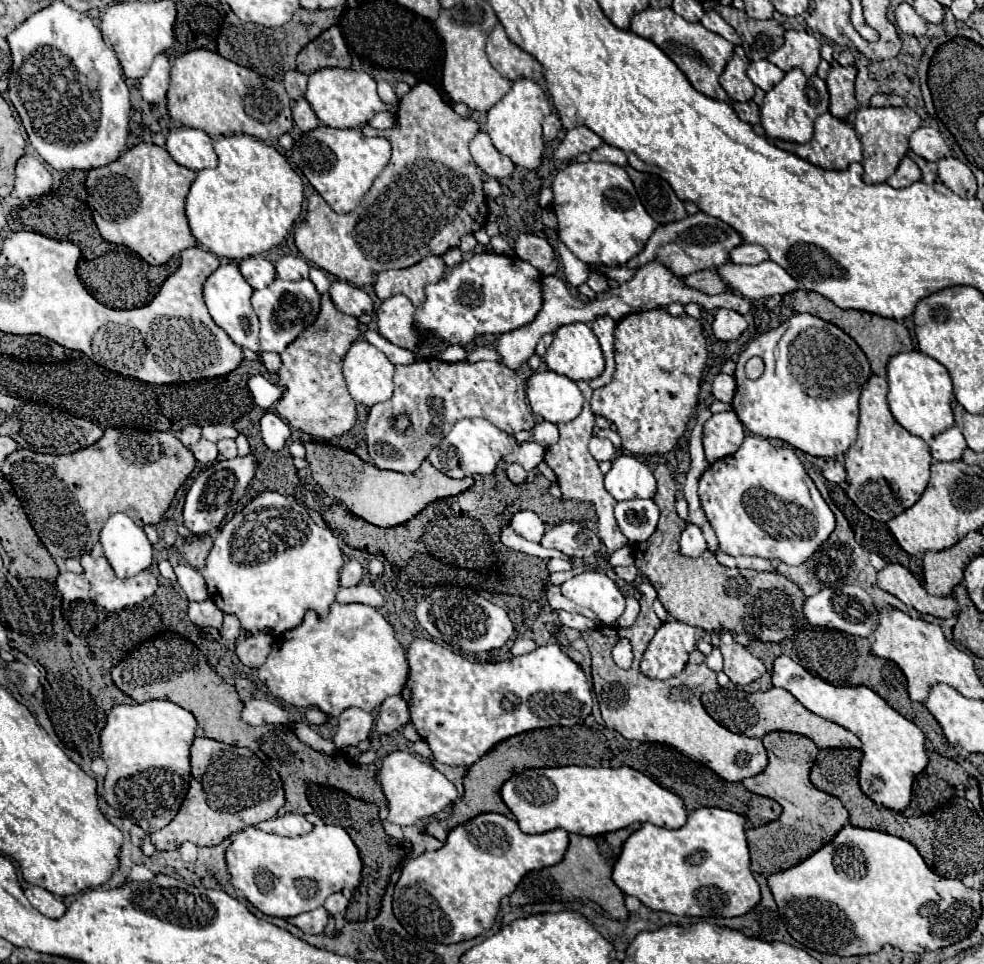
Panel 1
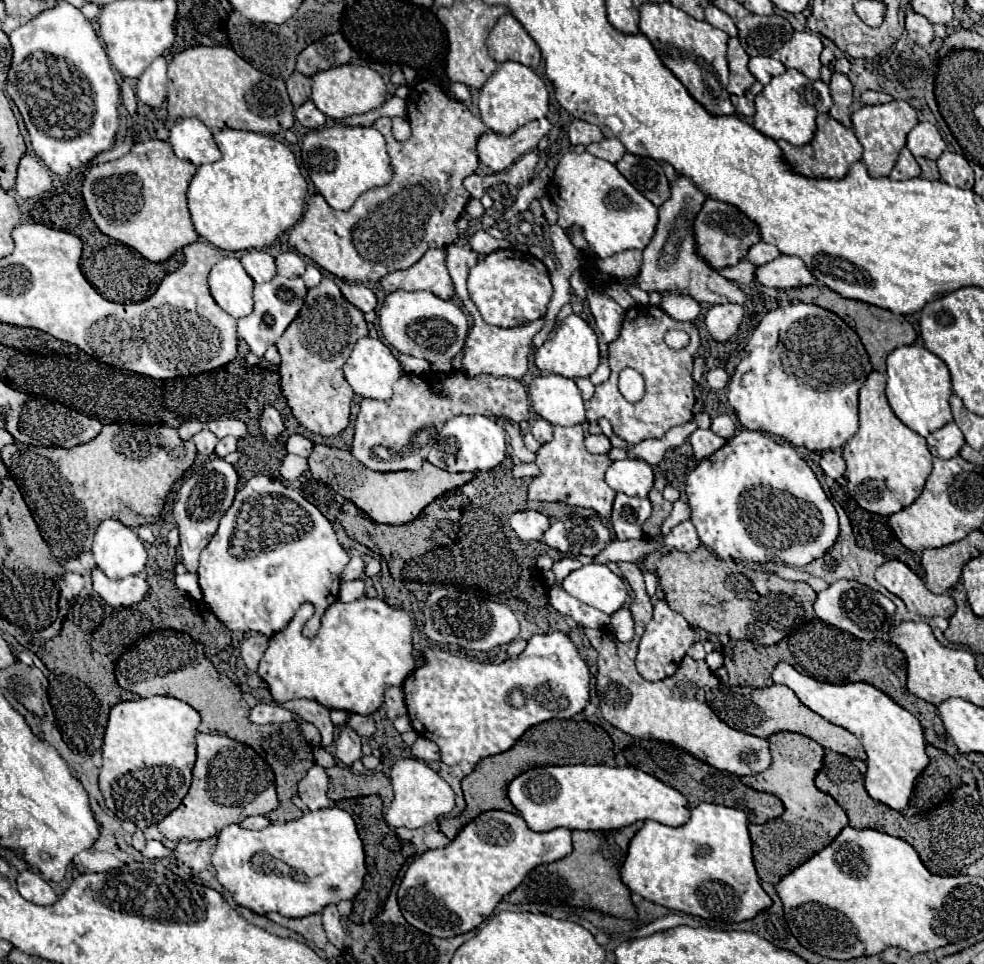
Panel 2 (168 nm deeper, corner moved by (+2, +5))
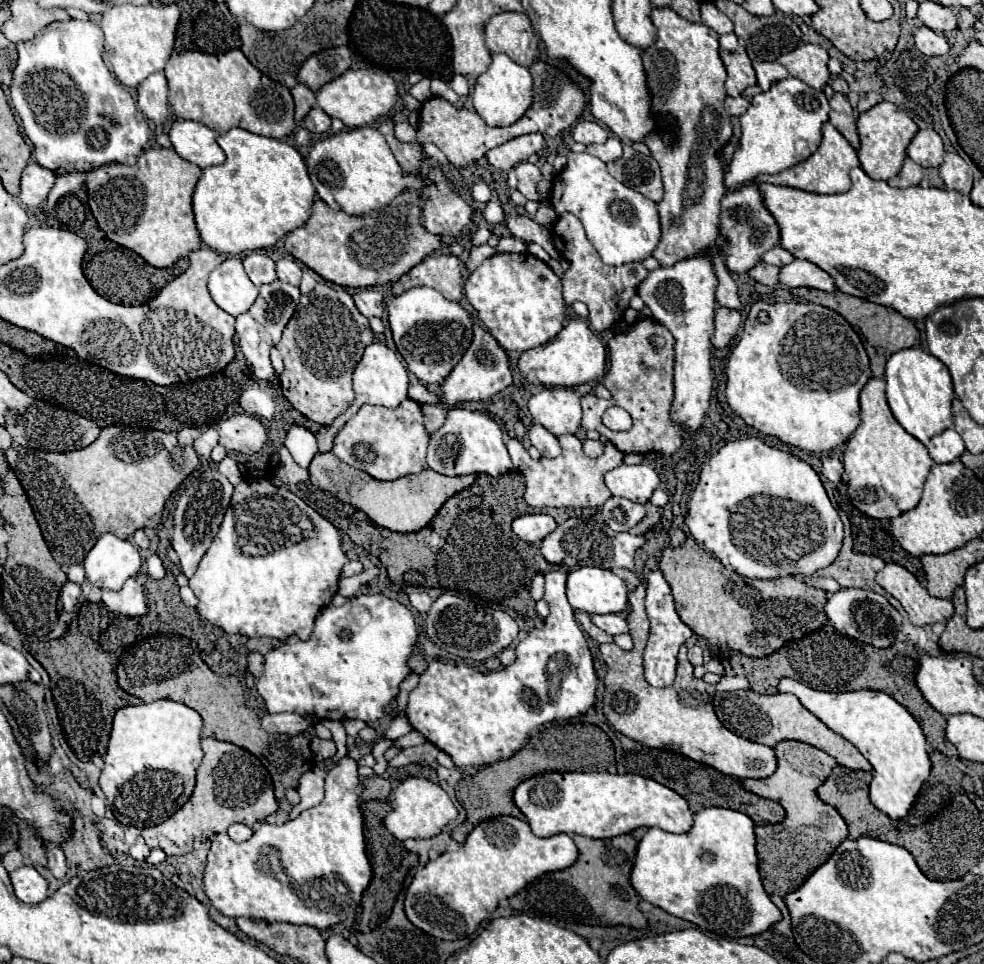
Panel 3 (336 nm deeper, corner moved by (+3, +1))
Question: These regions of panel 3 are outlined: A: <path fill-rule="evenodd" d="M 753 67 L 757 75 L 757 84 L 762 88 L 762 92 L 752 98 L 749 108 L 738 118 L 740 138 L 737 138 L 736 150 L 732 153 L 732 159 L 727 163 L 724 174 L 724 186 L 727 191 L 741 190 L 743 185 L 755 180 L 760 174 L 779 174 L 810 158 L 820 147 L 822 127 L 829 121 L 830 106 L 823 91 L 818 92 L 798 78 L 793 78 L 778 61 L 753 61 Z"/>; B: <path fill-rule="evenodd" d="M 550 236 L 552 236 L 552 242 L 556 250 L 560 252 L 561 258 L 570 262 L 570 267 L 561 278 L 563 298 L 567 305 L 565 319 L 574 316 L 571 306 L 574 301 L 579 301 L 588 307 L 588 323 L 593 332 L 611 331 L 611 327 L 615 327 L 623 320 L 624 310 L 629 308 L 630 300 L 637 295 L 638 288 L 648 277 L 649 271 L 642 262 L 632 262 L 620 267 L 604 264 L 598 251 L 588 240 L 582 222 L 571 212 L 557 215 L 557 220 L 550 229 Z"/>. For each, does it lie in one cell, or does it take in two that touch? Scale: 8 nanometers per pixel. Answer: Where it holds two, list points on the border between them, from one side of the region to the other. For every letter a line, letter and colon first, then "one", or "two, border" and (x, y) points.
A: two, border (790, 75), (776, 81), (768, 89), (762, 91)
B: one

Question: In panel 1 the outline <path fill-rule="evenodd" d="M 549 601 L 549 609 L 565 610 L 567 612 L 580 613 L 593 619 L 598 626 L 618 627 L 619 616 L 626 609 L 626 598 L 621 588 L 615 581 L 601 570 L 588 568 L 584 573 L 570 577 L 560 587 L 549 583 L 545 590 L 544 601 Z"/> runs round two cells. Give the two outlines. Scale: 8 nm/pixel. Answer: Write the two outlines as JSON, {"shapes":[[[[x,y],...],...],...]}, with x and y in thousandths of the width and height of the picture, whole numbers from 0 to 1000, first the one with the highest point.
{"shapes":[[[[598,589],[593,594],[579,599],[569,611],[586,629],[605,636],[612,649],[628,650],[629,639],[636,632],[636,620],[631,610],[613,592]]],[[[558,605],[558,608],[554,612],[553,623],[555,619],[558,628],[560,628],[558,632],[565,633],[566,635],[574,633],[576,635],[589,636],[590,638],[595,638],[595,640],[599,640],[599,642],[603,642],[603,645],[608,649],[612,649],[612,645],[605,639],[605,636],[602,636],[600,632],[588,630],[582,623],[576,621],[566,607]]]]}

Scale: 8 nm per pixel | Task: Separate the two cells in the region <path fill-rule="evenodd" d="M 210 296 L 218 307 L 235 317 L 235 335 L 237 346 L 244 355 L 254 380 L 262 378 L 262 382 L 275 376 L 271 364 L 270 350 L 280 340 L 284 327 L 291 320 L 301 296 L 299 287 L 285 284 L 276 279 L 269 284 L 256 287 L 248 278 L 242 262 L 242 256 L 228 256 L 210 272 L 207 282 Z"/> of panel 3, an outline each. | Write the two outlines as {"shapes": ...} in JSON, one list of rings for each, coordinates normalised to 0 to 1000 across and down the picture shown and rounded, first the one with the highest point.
{"shapes":[[[[232,266],[213,282],[210,293],[213,307],[222,318],[241,329],[260,312],[263,298],[252,288],[246,266]]],[[[280,289],[278,293],[264,297],[262,308],[256,317],[250,324],[239,329],[241,359],[244,360],[258,394],[262,395],[262,392],[266,392],[266,396],[270,397],[271,394],[279,390],[274,372],[274,363],[285,353],[289,339],[300,324],[305,307],[304,298],[290,295],[290,293]]]]}

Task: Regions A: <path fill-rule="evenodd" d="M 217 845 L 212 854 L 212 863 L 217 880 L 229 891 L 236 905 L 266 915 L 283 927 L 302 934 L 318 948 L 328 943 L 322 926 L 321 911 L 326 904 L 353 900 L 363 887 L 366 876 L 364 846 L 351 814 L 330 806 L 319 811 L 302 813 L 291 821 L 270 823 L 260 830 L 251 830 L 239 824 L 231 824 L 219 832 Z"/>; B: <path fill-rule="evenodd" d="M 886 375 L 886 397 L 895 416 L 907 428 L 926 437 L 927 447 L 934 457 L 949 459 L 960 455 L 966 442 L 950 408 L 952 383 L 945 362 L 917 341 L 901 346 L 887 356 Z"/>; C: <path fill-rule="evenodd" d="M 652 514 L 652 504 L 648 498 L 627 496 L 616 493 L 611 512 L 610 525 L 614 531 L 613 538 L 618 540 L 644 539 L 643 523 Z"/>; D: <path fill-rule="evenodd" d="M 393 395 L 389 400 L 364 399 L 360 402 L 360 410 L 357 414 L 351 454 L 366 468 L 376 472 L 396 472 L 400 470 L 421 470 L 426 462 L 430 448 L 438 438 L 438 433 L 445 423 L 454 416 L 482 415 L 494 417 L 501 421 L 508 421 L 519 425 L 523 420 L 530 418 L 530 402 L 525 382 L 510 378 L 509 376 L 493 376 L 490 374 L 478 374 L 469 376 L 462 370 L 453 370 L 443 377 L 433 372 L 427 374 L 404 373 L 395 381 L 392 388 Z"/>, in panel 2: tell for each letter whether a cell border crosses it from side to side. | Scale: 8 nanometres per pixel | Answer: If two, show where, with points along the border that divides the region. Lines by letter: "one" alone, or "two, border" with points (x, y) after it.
A: two, border (320, 913), (313, 912), (299, 917), (286, 917), (276, 912), (270, 912), (266, 915)
B: two, border (953, 422), (945, 423), (926, 437)
C: one
D: one

